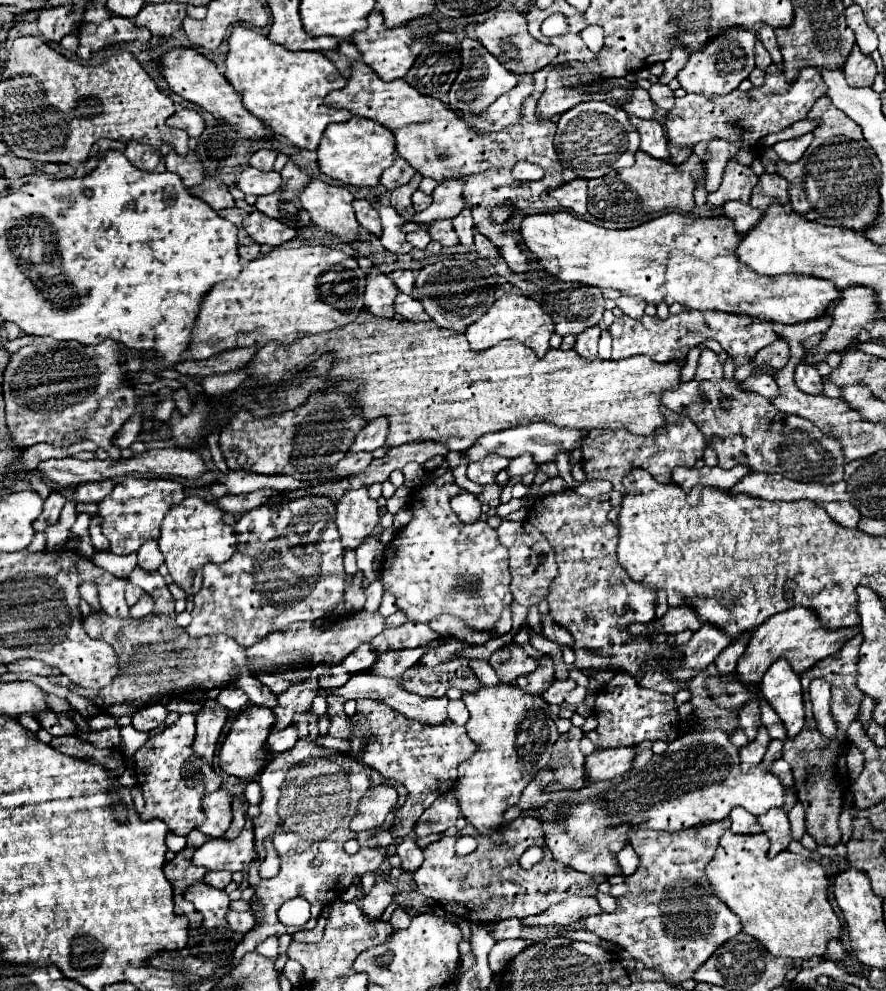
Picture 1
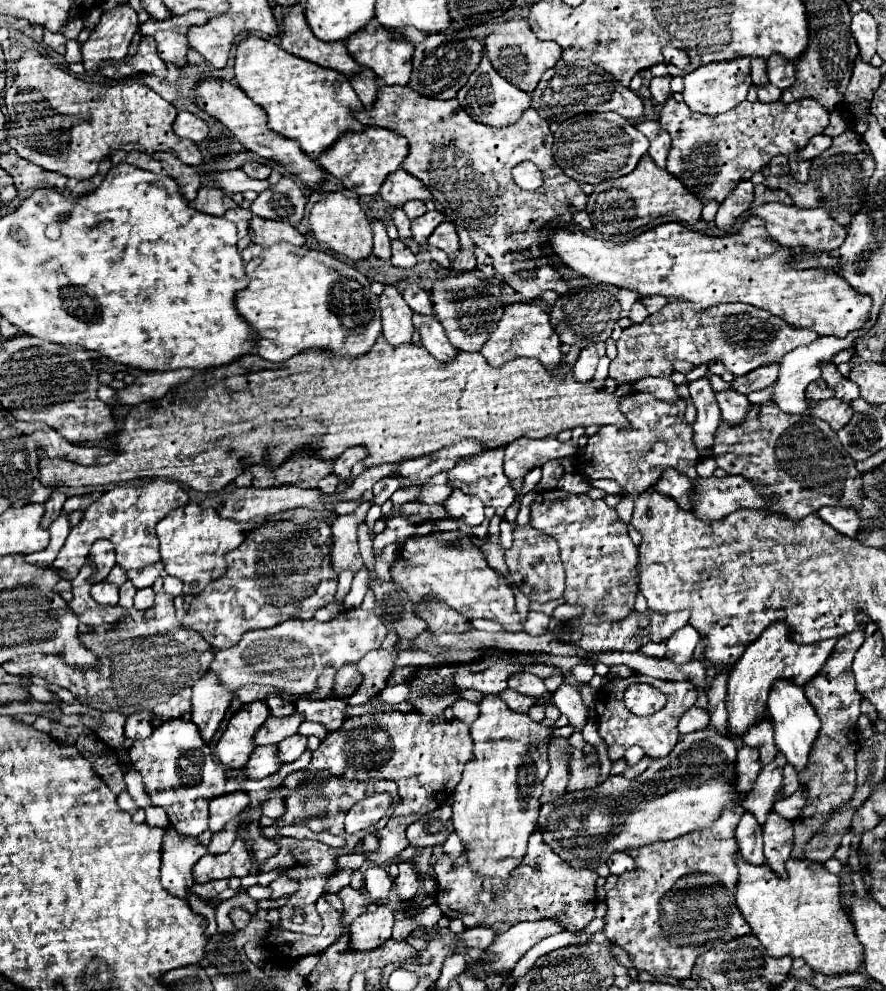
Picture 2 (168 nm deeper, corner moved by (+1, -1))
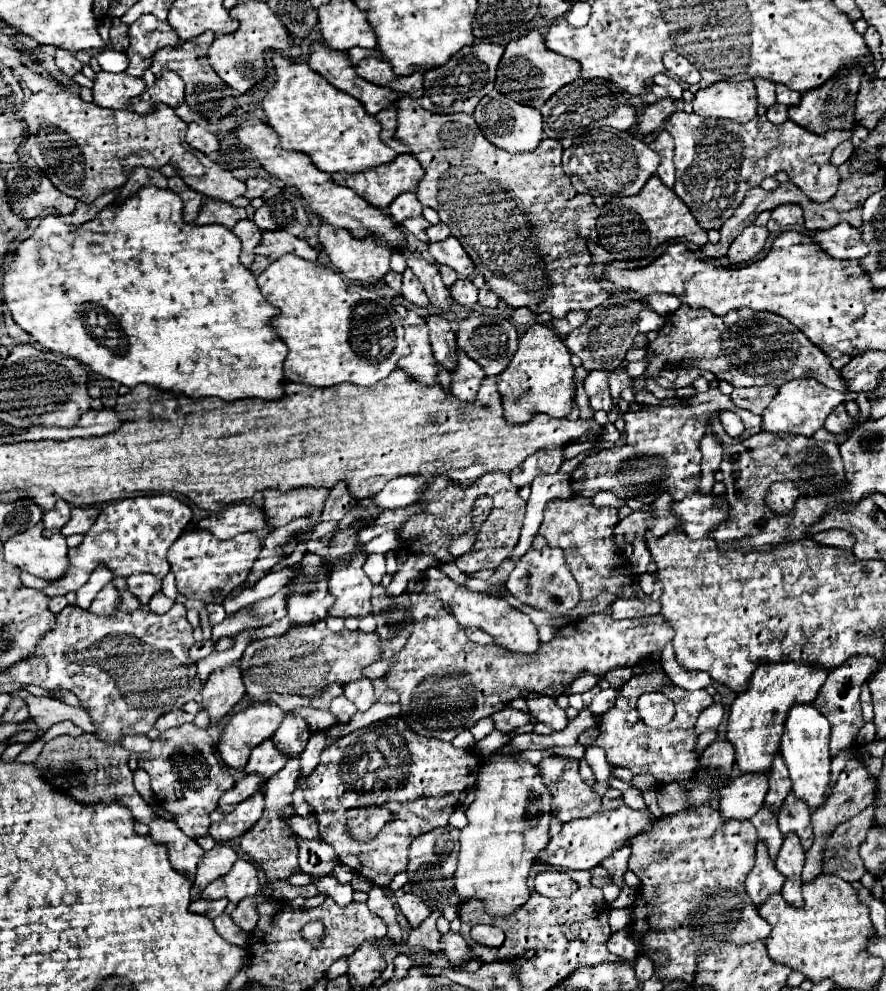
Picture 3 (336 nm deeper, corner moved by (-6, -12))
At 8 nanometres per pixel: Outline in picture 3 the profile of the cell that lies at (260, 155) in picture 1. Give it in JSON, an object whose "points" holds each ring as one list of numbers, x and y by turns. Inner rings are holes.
{"points":[[248,179,246,185,248,185,248,191,244,193,244,197,248,197,248,199,262,197,264,191,270,189,270,181,266,181,266,179]]}

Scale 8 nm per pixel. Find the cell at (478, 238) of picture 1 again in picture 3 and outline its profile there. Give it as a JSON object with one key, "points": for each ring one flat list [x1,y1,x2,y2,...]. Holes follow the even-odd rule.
{"points":[[484,285,484,287,480,289,480,299,478,299,478,303,484,305,484,307,492,307,492,309,498,305,498,297,496,297,496,293,490,289,490,285]]}

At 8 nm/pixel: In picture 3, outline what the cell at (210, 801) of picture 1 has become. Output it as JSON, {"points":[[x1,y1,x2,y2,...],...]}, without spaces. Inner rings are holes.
{"points":[[222,821,222,823,212,823,212,825,210,825,210,835,212,835,216,841,224,843,224,841,230,841,230,839,238,837,238,831,236,831,234,825]]}

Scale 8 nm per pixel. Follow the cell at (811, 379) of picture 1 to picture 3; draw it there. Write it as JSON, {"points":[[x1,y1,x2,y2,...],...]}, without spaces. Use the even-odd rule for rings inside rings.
{"points":[[840,403,840,405,828,415,828,419,826,419,826,423,824,423,824,427,826,427,828,431,838,433,838,435,844,433,844,431,848,431,852,425,854,425,854,419,846,413,844,403]]}

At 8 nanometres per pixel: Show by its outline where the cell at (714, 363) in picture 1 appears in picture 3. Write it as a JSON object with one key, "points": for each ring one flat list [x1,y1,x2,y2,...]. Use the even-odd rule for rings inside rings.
{"points":[[706,433,700,439,700,451,702,451,702,481,700,481,700,491,712,491,714,485,714,475,720,467,724,445,718,441,714,433]]}

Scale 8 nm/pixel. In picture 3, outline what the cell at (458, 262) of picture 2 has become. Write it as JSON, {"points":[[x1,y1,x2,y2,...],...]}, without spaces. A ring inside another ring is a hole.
{"points":[[458,279,450,287,450,295,456,299,456,303,472,307,478,301,478,287,470,279]]}

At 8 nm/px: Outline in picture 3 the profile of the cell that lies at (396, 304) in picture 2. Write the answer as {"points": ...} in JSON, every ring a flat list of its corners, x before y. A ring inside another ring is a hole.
{"points":[[408,311,404,323,404,341,410,345,410,353,400,357,398,367,408,371,414,379,420,383,436,383,436,359,430,349,430,337,428,337,428,327,422,317,418,317,414,311]]}

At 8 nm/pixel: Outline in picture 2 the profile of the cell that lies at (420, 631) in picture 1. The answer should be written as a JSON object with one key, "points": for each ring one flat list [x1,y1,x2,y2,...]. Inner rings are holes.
{"points":[[395,648,391,650,375,650,369,652,359,664,357,670,361,674,361,684,357,692,347,700,351,706,365,704,373,694,379,694,387,686,387,676,393,670,393,660,395,660]]}

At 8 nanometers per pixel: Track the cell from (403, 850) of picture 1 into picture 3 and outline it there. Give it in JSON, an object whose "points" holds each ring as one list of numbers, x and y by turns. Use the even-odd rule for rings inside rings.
{"points":[[404,893,400,899,398,899,398,907,402,911,402,915,408,919,408,923,412,927,420,925,428,915,430,915,430,909,428,905,414,893]]}

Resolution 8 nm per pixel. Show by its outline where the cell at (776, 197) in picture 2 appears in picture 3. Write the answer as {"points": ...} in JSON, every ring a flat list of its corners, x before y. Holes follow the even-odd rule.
{"points":[[778,205,776,209,772,209,772,217,768,221,768,229,772,233,780,233,780,231,792,231,792,229,804,229,804,217,802,217,802,209,800,205]]}

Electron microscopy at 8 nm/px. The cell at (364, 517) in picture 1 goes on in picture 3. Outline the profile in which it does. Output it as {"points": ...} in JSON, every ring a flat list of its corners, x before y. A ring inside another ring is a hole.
{"points":[[356,553,332,569,328,589,336,597,336,603,332,605,330,615,348,617,348,615,366,615,372,611,370,605,372,581,362,569,364,561,366,555]]}

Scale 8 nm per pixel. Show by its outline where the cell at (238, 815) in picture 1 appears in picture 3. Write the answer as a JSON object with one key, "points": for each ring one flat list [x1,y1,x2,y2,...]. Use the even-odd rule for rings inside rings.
{"points":[[216,843,210,851,206,851,204,859,200,861,194,885,204,889,208,883,212,883,212,879,216,879,220,875,226,875,226,871,232,869,236,859,238,859,238,855,232,847]]}

